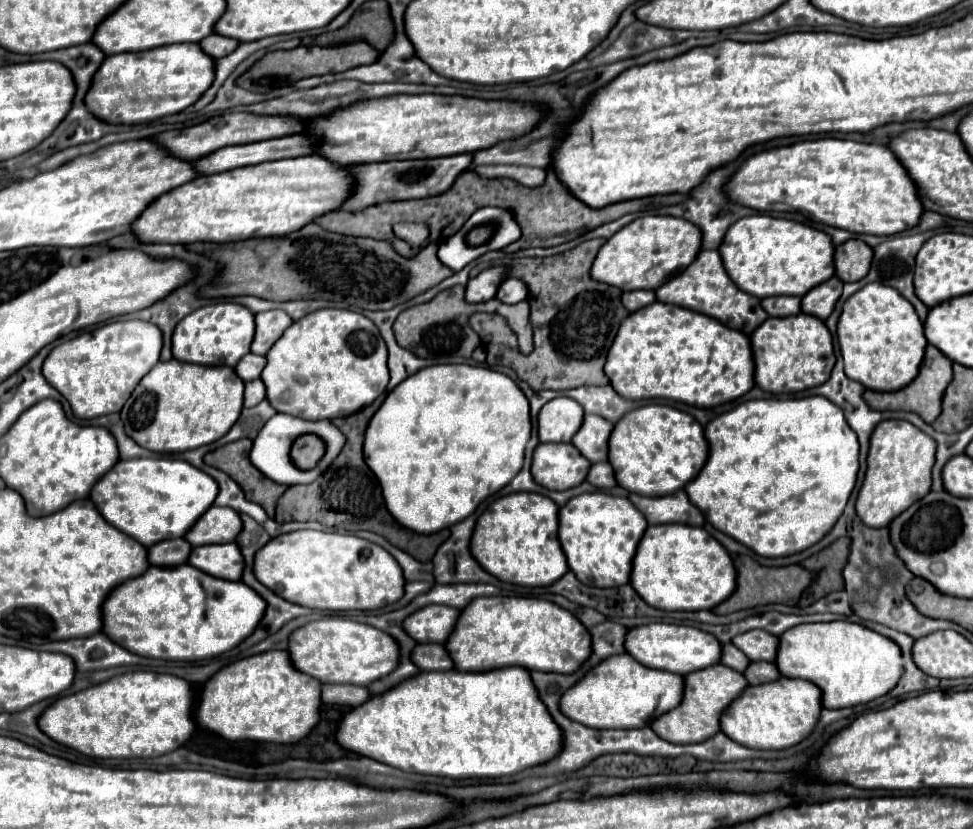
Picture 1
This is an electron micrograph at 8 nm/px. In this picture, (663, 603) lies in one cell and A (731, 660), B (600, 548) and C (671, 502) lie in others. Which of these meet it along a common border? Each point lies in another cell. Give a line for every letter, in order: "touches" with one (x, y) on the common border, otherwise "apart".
A: apart
B: touches (634, 553)
C: touches (676, 522)

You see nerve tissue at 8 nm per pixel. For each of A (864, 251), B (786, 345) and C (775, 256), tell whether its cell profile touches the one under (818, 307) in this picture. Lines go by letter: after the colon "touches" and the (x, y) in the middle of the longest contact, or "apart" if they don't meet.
A: touches (839, 278)
B: touches (813, 315)
C: touches (817, 285)

